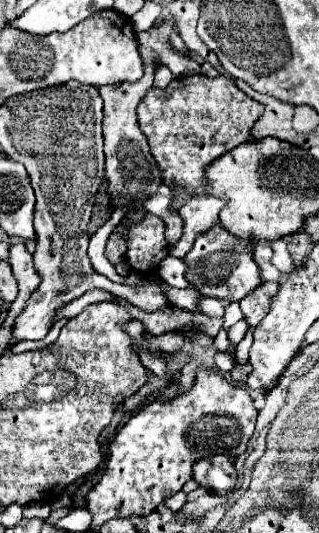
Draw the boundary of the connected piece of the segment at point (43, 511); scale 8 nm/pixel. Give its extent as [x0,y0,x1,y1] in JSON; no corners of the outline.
[27,503,49,517]

